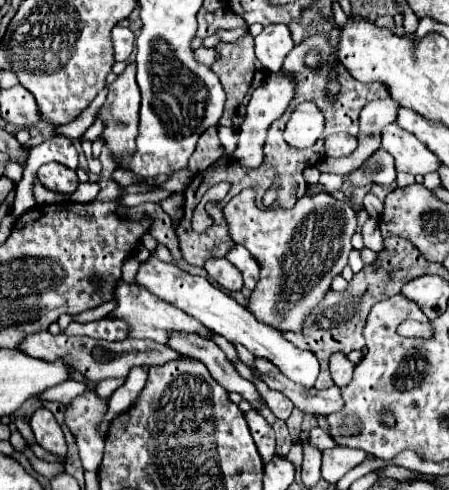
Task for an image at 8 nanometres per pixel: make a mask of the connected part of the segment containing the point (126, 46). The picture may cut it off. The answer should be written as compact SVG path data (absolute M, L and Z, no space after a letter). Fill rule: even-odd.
M114 26L112 28L112 46L114 46L114 58L116 62L126 62L134 50L134 34L126 26Z

